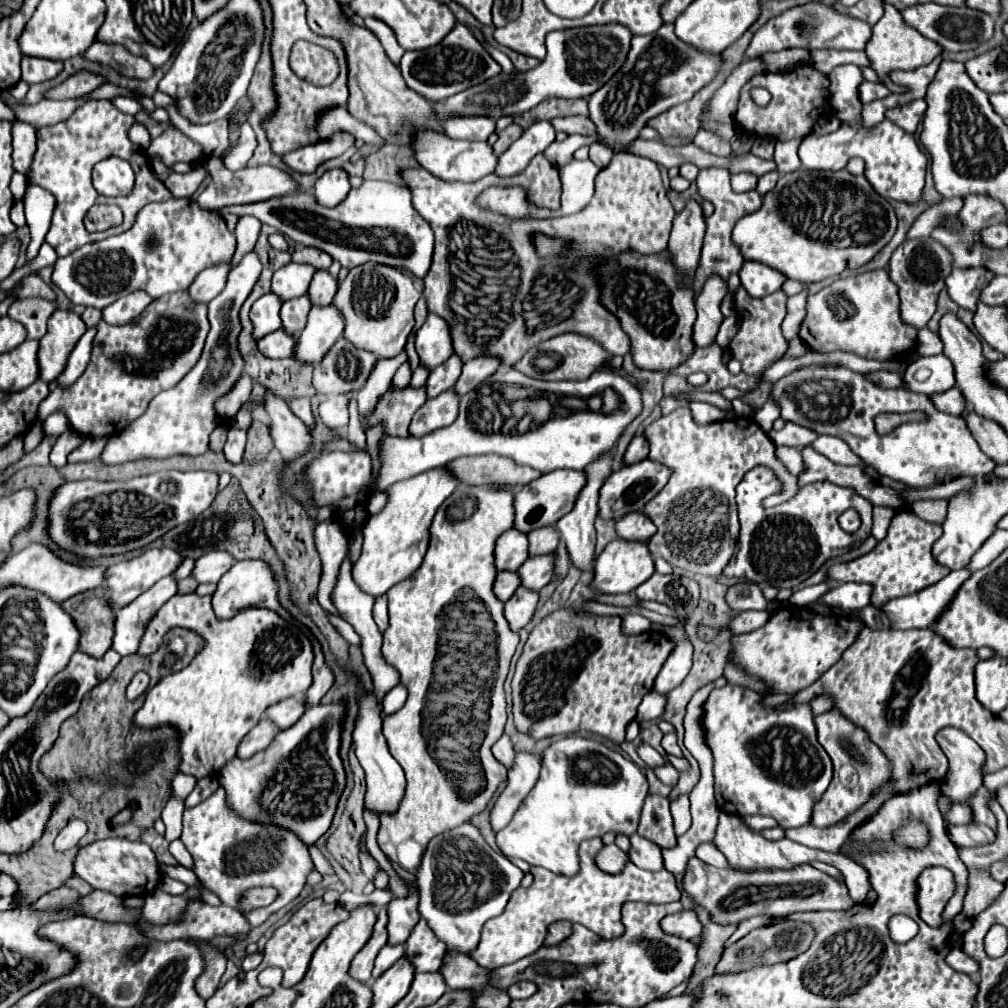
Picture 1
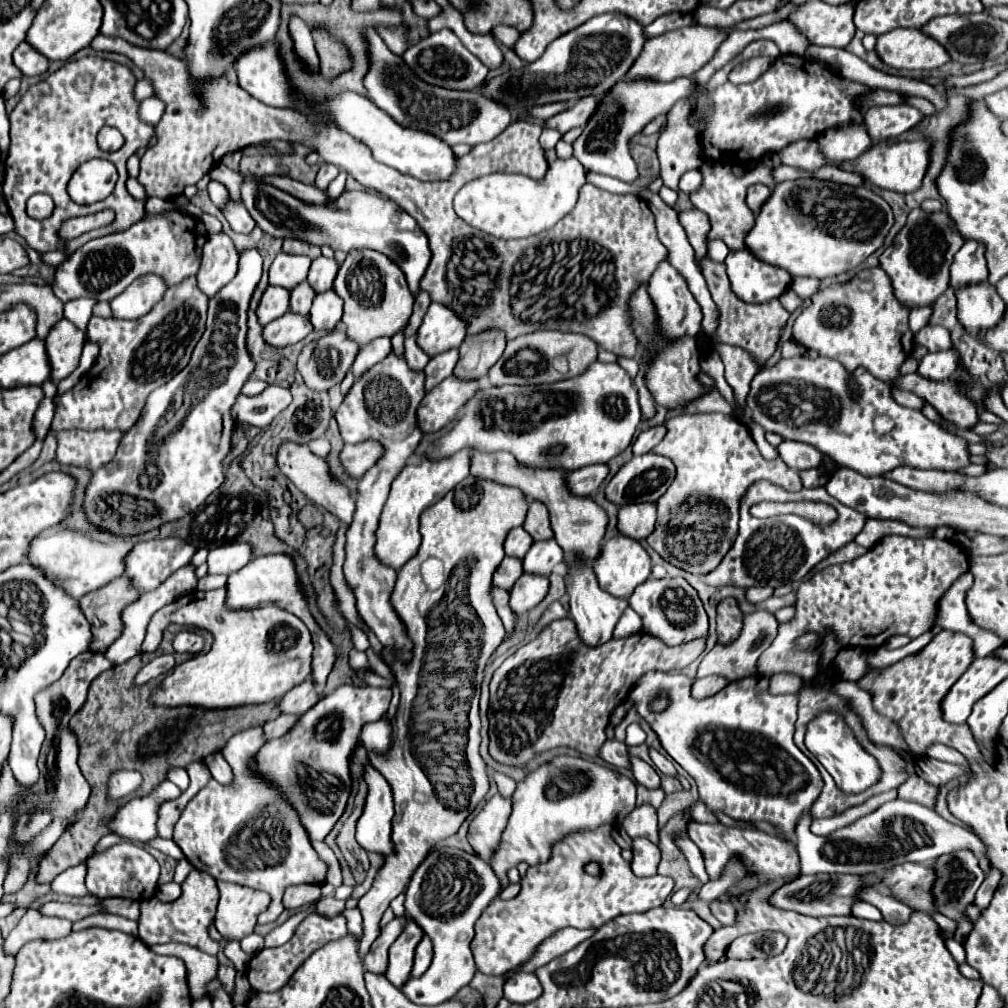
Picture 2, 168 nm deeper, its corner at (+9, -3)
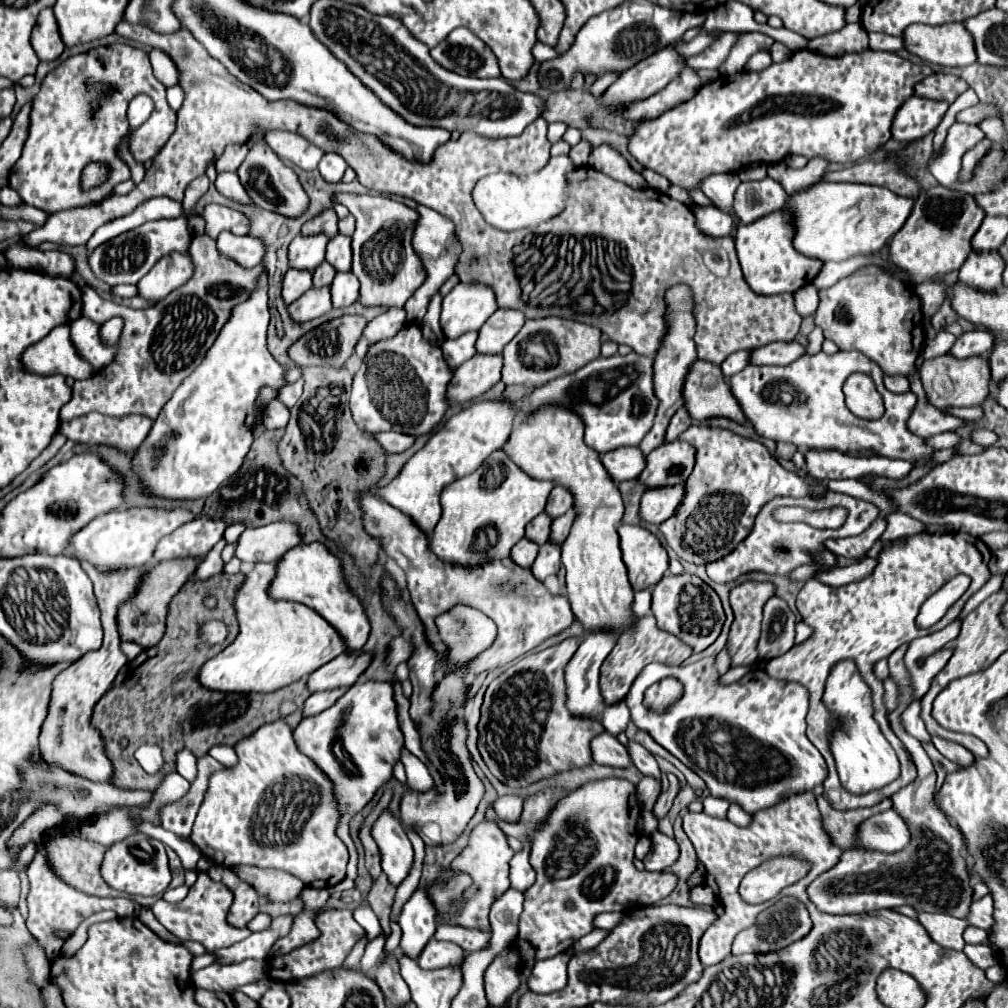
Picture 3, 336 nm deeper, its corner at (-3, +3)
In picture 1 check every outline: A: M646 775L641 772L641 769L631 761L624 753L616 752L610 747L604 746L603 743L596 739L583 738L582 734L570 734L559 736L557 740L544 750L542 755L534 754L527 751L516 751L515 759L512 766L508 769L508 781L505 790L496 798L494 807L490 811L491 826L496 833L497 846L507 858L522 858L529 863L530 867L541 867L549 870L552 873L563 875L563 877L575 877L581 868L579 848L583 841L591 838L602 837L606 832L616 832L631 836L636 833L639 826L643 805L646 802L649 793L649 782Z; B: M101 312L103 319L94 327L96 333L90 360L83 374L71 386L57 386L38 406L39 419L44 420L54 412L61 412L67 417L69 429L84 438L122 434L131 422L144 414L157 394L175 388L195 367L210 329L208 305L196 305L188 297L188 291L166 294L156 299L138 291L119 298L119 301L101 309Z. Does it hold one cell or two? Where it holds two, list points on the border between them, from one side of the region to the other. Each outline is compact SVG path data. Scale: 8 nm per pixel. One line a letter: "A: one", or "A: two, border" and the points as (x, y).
A: two, border (542, 755), (537, 781), (508, 822), (495, 832)
B: two, border (152, 299), (138, 315), (127, 322), (111, 324), (102, 319)

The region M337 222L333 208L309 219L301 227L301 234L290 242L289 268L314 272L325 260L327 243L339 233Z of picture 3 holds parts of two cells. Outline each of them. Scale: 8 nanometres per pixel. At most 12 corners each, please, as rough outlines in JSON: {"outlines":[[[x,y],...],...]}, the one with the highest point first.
{"outlines":[[[331,208],[301,227],[306,237],[322,234],[331,240],[339,233],[337,214]],[[298,234],[288,248],[289,268],[314,272],[325,260],[327,235]]]}

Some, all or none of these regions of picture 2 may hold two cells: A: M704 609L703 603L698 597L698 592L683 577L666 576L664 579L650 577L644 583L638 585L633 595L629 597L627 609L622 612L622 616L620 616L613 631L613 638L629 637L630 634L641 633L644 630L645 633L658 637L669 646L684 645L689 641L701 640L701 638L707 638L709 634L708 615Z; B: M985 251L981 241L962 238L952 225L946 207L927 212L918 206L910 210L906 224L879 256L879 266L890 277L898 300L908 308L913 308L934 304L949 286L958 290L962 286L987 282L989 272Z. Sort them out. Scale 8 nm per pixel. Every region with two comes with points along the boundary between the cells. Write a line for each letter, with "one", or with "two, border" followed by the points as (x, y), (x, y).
A: two, border (628, 606), (639, 616), (643, 629)
B: two, border (965, 239), (953, 256), (949, 266), (949, 285)

